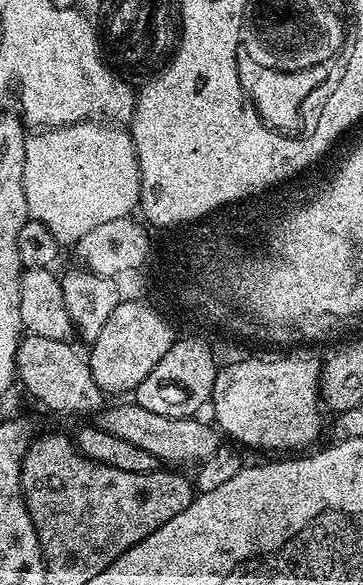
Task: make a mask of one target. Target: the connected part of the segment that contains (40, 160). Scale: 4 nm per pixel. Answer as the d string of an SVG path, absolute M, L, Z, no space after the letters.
M98 120L78 121L75 125L63 125L60 129L45 129L30 134L25 143L25 171L23 172L23 186L25 187L25 203L27 215L32 221L45 223L49 231L53 231L53 239L59 241L60 246L74 247L83 235L98 227L101 223L112 222L113 219L130 217L136 212L139 203L139 164L137 163L137 151L133 147L133 139L130 132L121 130L111 123L100 123Z

